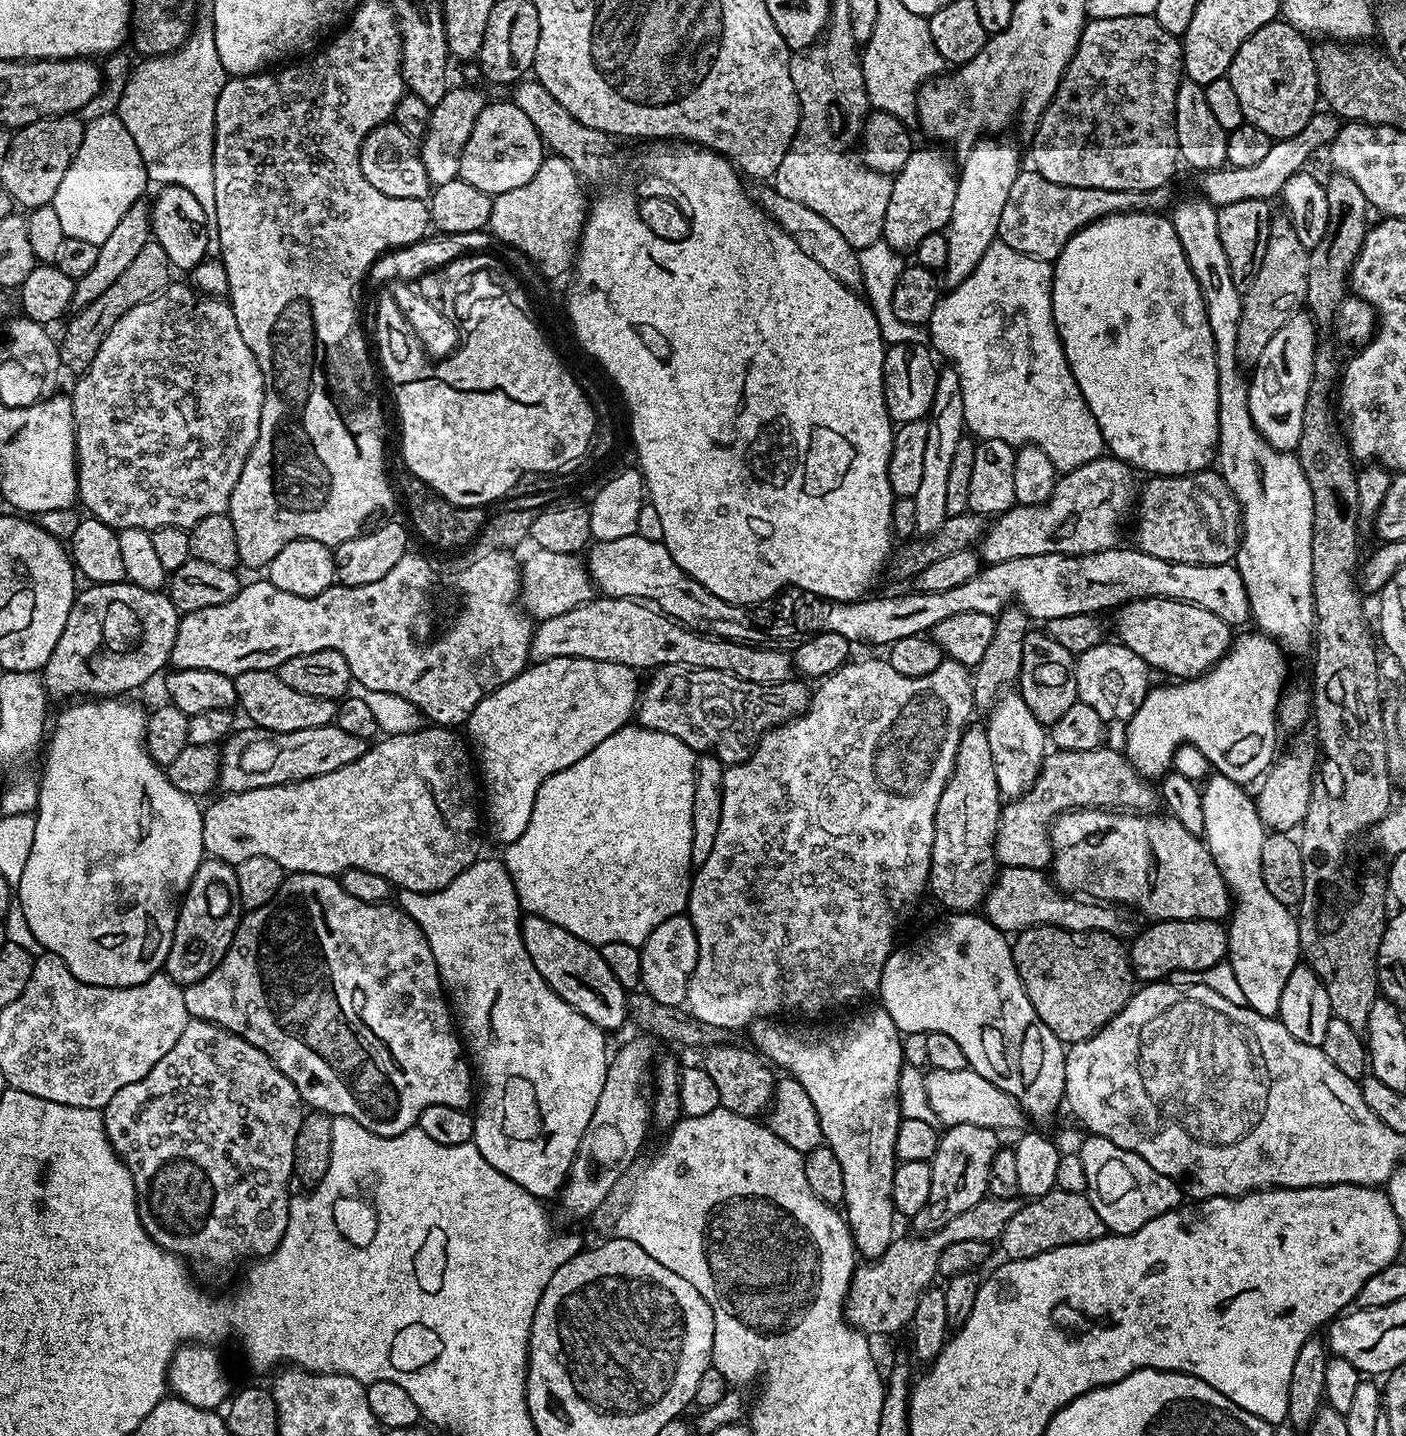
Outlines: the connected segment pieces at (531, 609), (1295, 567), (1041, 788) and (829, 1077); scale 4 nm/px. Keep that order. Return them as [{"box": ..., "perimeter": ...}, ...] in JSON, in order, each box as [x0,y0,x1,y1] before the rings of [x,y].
[{"box":[520,550,594,621],"perimeter":[[[532,550],[522,560],[520,570],[520,600],[525,612],[533,621],[558,618],[566,610],[574,610],[593,599],[594,585],[585,561],[576,554],[554,554],[554,550]]]},{"box":[1170,195,1316,653],"perimeter":[[[1199,195],[1196,196],[1190,197],[1189,200],[1182,201],[1180,205],[1177,203],[1175,207],[1171,209],[1170,219],[1174,230],[1178,234],[1178,242],[1182,242],[1182,254],[1186,254],[1186,262],[1190,262],[1190,270],[1194,274],[1194,278],[1202,290],[1202,298],[1206,306],[1206,318],[1210,322],[1210,334],[1214,334],[1214,342],[1216,343],[1216,369],[1218,370],[1218,442],[1216,443],[1215,463],[1218,465],[1218,471],[1226,482],[1226,486],[1230,486],[1234,498],[1240,504],[1240,526],[1242,531],[1240,534],[1240,549],[1236,552],[1234,563],[1242,574],[1242,582],[1246,582],[1246,592],[1250,598],[1250,610],[1252,611],[1250,617],[1251,623],[1255,625],[1260,632],[1272,637],[1272,639],[1283,648],[1285,653],[1304,652],[1307,648],[1309,651],[1314,644],[1314,629],[1316,626],[1316,603],[1312,597],[1312,555],[1310,554],[1310,542],[1312,541],[1312,531],[1314,530],[1314,498],[1310,494],[1310,482],[1306,482],[1306,474],[1302,470],[1299,459],[1297,459],[1292,452],[1279,452],[1279,450],[1256,429],[1254,426],[1254,418],[1250,416],[1250,406],[1248,405],[1249,377],[1246,375],[1245,369],[1242,367],[1242,362],[1238,358],[1238,322],[1242,322],[1242,302],[1244,298],[1242,293],[1238,290],[1238,286],[1234,286],[1234,278],[1230,278],[1230,262],[1226,262],[1226,250],[1222,247],[1222,238],[1218,238],[1218,209],[1215,208],[1209,200],[1205,200]]]},{"box":[996,746,1157,869],"perimeter":[[[1109,746],[1094,750],[1052,750],[1031,788],[1003,805],[996,831],[996,859],[1006,868],[1047,869],[1052,863],[1052,821],[1074,808],[1105,810],[1148,810],[1157,793],[1149,781],[1137,772],[1123,751]]]},{"box":[750,1006,906,1257],"perimeter":[[[876,1006],[873,1012],[864,1012],[861,1016],[846,1021],[841,1028],[824,1028],[821,1032],[803,1032],[800,1028],[783,1028],[776,1023],[780,1022],[773,1022],[768,1018],[753,1023],[750,1028],[753,1040],[751,1043],[765,1061],[771,1062],[777,1069],[785,1068],[788,1071],[785,1073],[798,1081],[802,1090],[806,1090],[806,1094],[810,1094],[810,1102],[814,1102],[814,1110],[818,1110],[818,1122],[824,1135],[823,1143],[830,1150],[834,1150],[838,1162],[842,1162],[842,1182],[846,1182],[842,1208],[846,1213],[852,1242],[861,1257],[881,1256],[894,1239],[892,1187],[894,1170],[898,1163],[896,1139],[902,1119],[900,1071],[906,1067],[902,1033],[894,1026],[894,1018],[890,1018],[890,1014],[880,1006]]]}]

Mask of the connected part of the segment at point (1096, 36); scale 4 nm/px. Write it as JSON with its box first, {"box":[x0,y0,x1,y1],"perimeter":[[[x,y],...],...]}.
{"box":[1031,15,1184,190],"perimeter":[[[1155,15],[1127,16],[1126,18],[1089,19],[1084,25],[1084,33],[1080,35],[1078,46],[1064,71],[1054,98],[1044,111],[1036,131],[1031,133],[1032,164],[1031,167],[1042,178],[1050,178],[1050,182],[1058,182],[1058,186],[1078,186],[1090,190],[1158,190],[1169,187],[1173,182],[1172,175],[1176,167],[1181,167],[1180,147],[1176,133],[1176,99],[1178,86],[1184,76],[1184,50],[1181,37],[1170,34],[1158,26]]]}

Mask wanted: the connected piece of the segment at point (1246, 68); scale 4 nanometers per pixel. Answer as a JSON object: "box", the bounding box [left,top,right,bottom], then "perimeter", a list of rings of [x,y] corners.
{"box":[1226,18,1317,141],"perimeter":[[[1277,18],[1250,34],[1228,67],[1226,79],[1238,94],[1245,121],[1258,126],[1273,141],[1298,134],[1317,111],[1316,57],[1313,45],[1308,43],[1305,33]]]}

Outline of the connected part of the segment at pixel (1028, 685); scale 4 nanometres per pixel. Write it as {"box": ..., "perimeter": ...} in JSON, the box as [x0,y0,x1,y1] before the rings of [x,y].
{"box":[1018,631,1077,726],"perimeter":[[[1029,631],[1024,643],[1022,654],[1022,670],[1018,681],[1018,691],[1021,698],[1030,706],[1034,718],[1038,718],[1041,724],[1051,726],[1062,718],[1077,702],[1076,695],[1076,661],[1077,657],[1070,650],[1058,646],[1054,638],[1050,638],[1047,631]]]}

